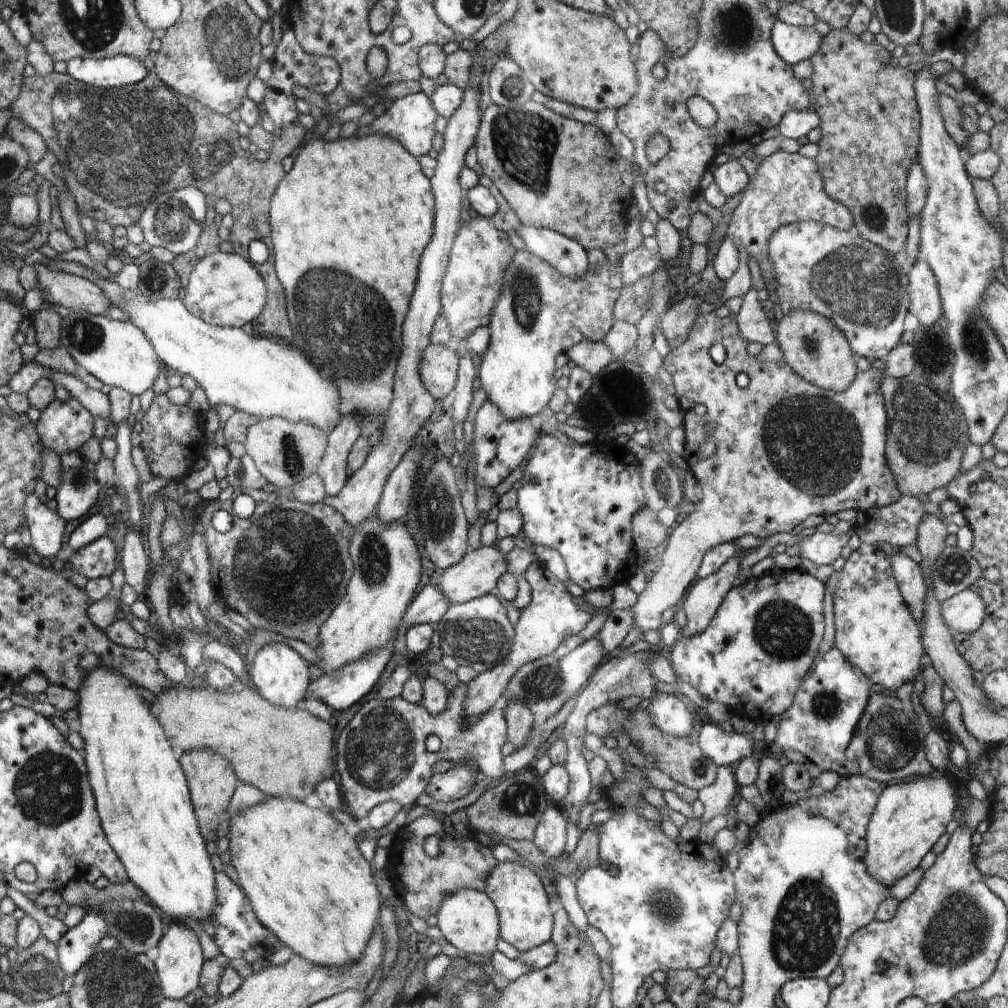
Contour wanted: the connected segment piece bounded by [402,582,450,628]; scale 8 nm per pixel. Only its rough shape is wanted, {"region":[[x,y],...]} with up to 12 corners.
{"region":[[435,583],[418,590],[402,622],[436,626],[449,606]]}

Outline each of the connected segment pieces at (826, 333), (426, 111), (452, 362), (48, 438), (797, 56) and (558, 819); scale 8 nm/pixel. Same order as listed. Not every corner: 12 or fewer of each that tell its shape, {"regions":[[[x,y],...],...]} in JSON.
{"regions":[[[812,310],[776,325],[783,361],[842,392],[857,372],[844,332]],[[425,93],[393,98],[370,124],[413,156],[432,150],[436,112]],[[431,343],[421,378],[434,398],[456,388],[460,355]],[[51,397],[37,432],[58,456],[92,438],[93,414],[76,398]],[[776,20],[774,52],[790,67],[820,48],[812,24],[792,26]],[[551,803],[540,816],[533,844],[548,857],[560,855],[568,820]]]}

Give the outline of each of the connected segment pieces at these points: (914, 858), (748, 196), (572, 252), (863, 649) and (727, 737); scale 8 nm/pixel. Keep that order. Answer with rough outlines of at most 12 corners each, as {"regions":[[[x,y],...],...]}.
{"regions":[[[942,777],[883,788],[866,830],[870,876],[917,870],[957,818]],[[763,158],[726,236],[774,287],[768,243],[784,226],[846,232],[848,208],[824,192],[814,159]],[[525,226],[526,248],[562,276],[582,278],[587,251],[548,228]],[[861,544],[833,594],[834,647],[893,694],[925,651],[890,558]],[[704,722],[698,746],[716,766],[751,756],[750,735]]]}

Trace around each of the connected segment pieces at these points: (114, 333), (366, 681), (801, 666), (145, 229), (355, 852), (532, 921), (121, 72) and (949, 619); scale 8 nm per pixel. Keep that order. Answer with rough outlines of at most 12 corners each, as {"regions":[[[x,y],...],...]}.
{"regions":[[[76,310],[61,347],[82,373],[140,396],[162,371],[140,328]],[[382,650],[323,674],[308,691],[334,710],[360,702],[389,662]],[[777,570],[726,594],[666,651],[756,724],[819,653],[825,584]],[[204,194],[159,195],[137,224],[151,247],[189,253],[202,234]],[[326,809],[230,818],[258,921],[326,968],[362,958],[381,892]],[[520,860],[498,862],[484,892],[501,936],[521,951],[552,939],[543,883]],[[128,56],[73,59],[66,73],[94,88],[138,84],[144,61]],[[964,590],[940,605],[953,633],[973,634],[984,600]]]}

